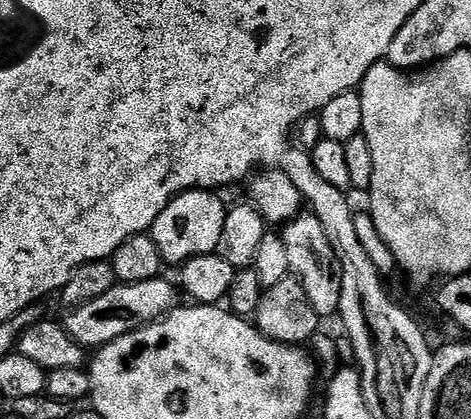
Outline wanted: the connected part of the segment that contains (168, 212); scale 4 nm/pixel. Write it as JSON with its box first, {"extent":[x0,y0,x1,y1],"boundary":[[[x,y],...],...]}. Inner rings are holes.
{"extent":[149,190,228,266],"boundary":[[[210,190],[182,192],[156,218],[149,235],[156,242],[163,261],[167,265],[181,266],[197,256],[215,255],[220,246],[220,233],[224,230],[224,218],[228,211],[222,205],[221,195]]]}

